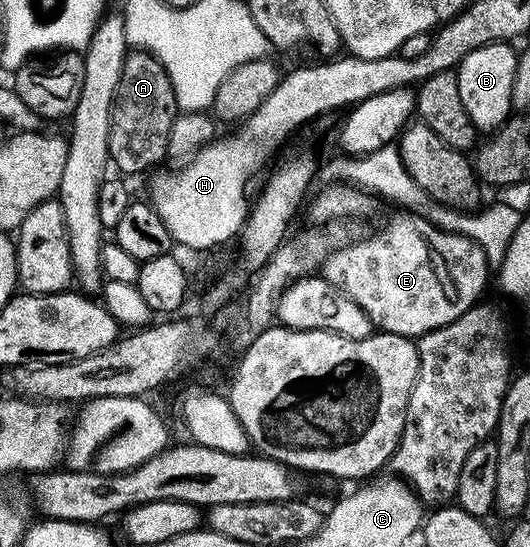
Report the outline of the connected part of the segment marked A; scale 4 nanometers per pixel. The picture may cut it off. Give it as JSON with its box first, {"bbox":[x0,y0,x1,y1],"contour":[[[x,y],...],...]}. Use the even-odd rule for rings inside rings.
{"bbox":[108,49,179,174],"contour":[[[131,49],[124,60],[124,72],[120,72],[120,84],[110,113],[108,152],[113,169],[115,166],[122,174],[142,174],[165,163],[168,136],[179,113],[176,92],[164,64],[146,50]]]}

